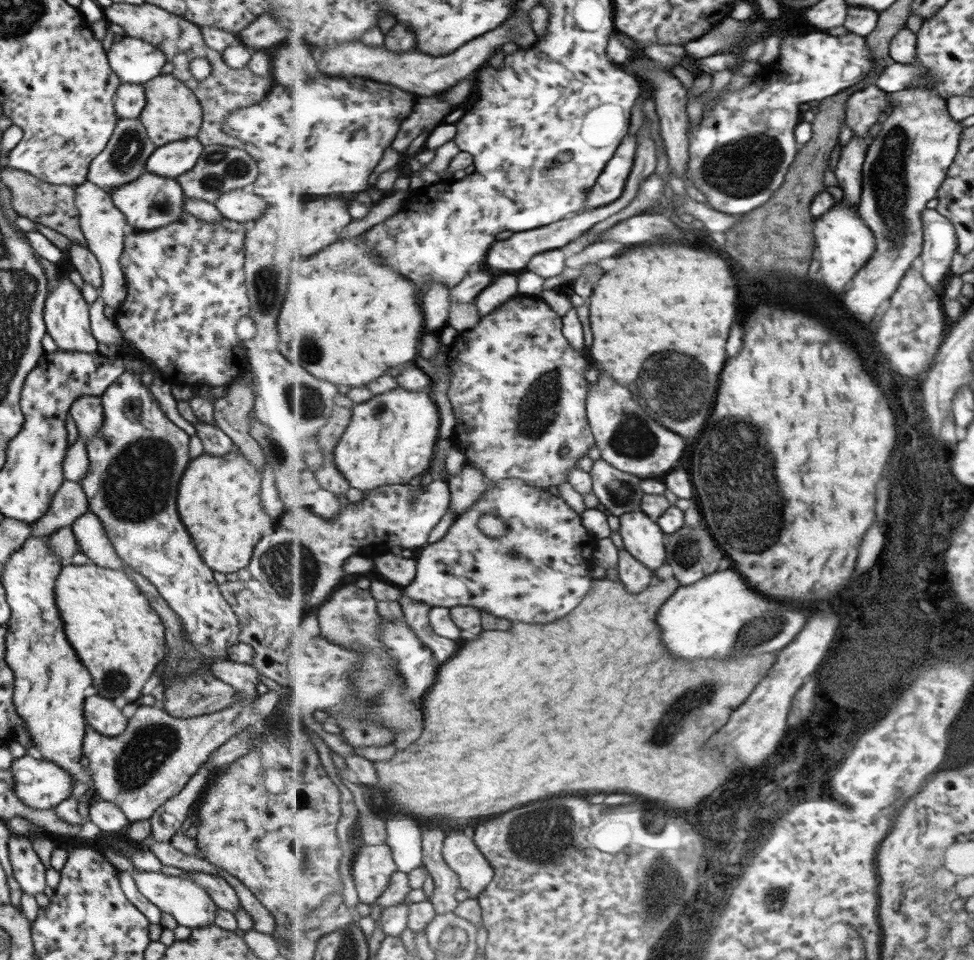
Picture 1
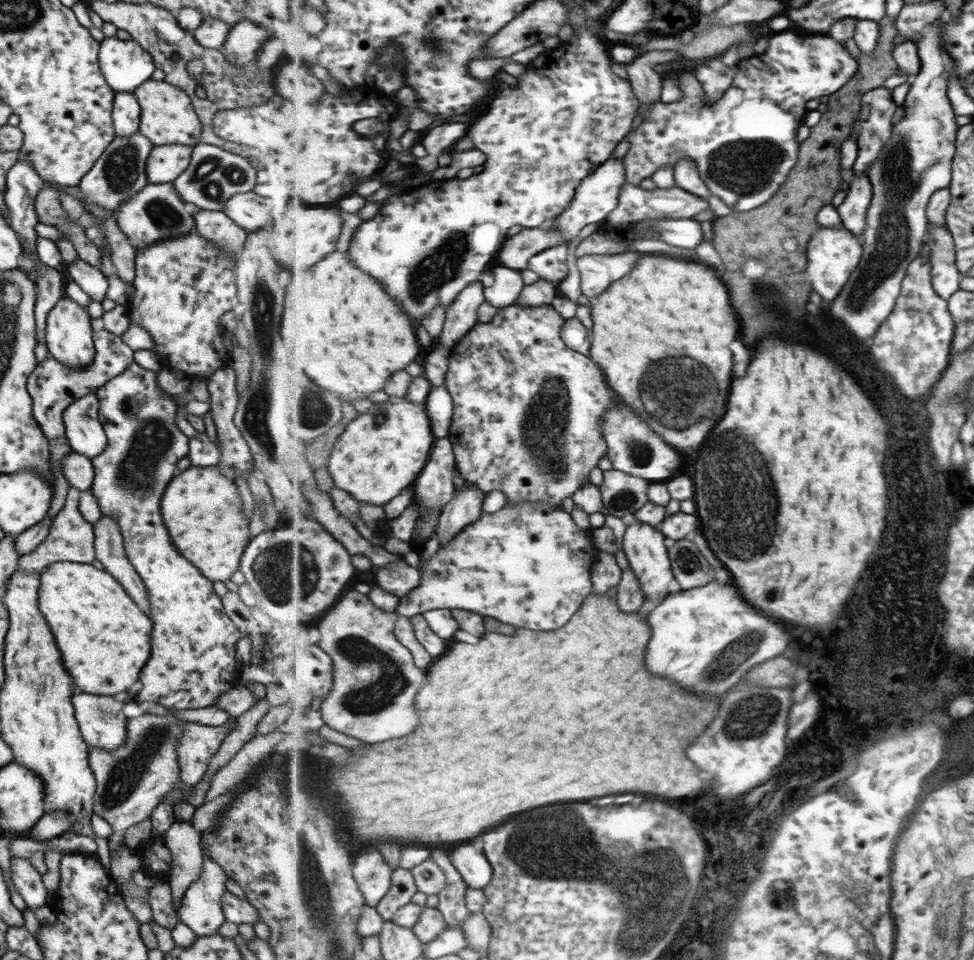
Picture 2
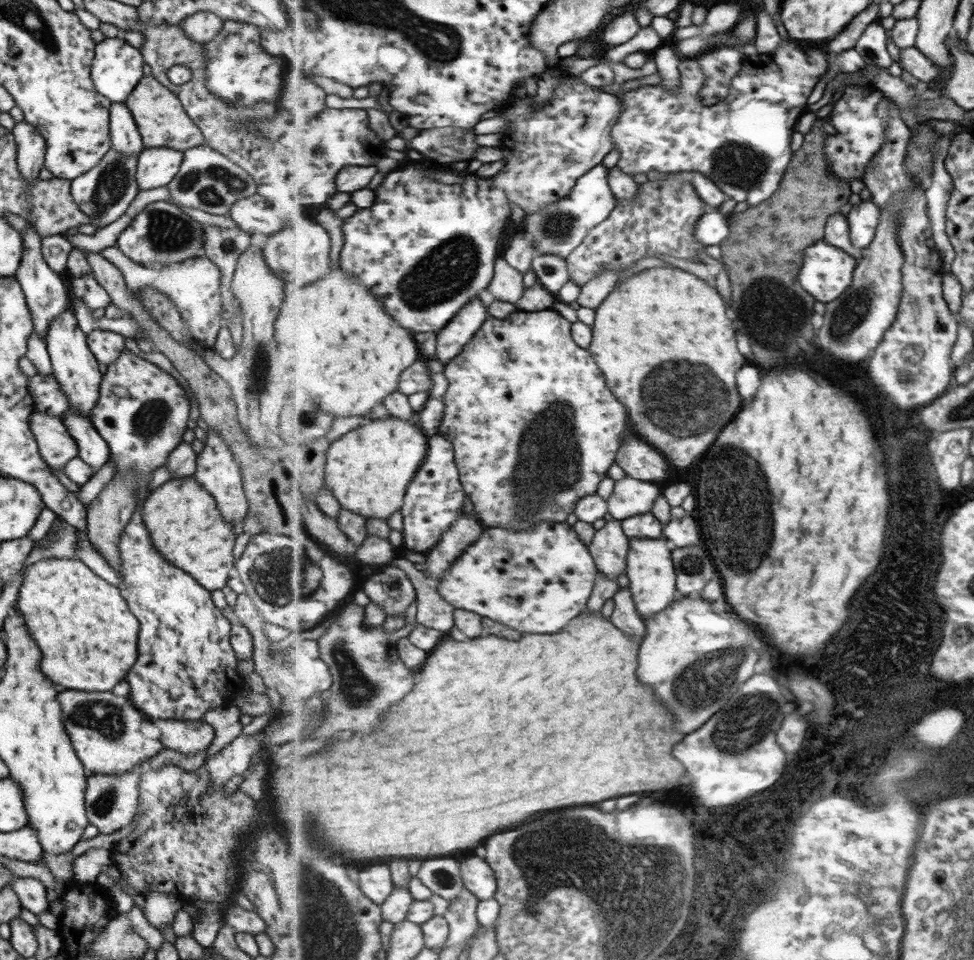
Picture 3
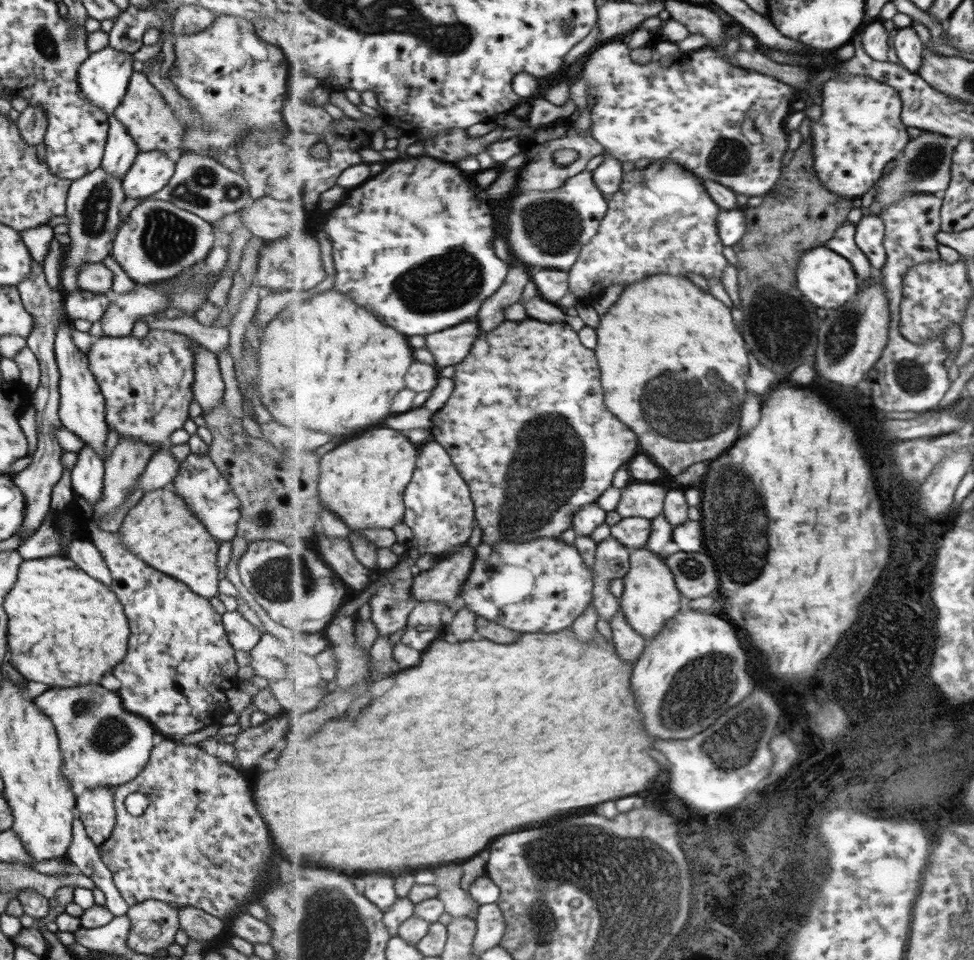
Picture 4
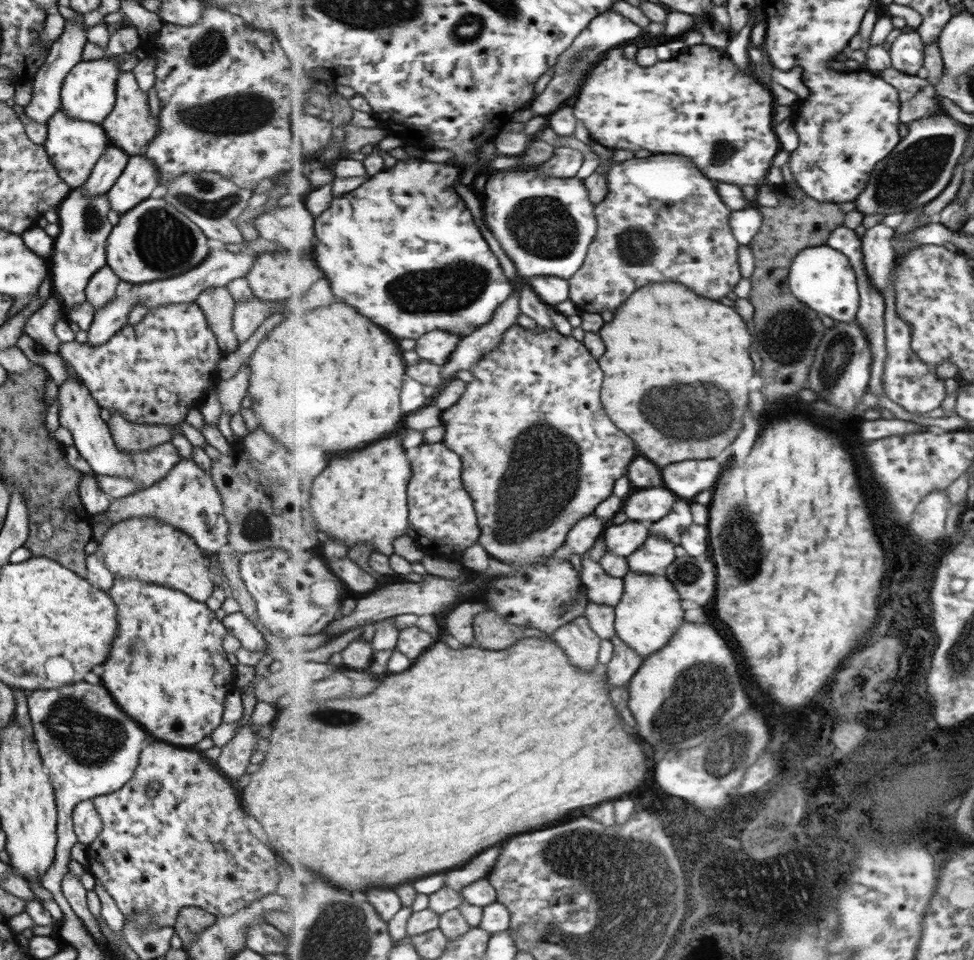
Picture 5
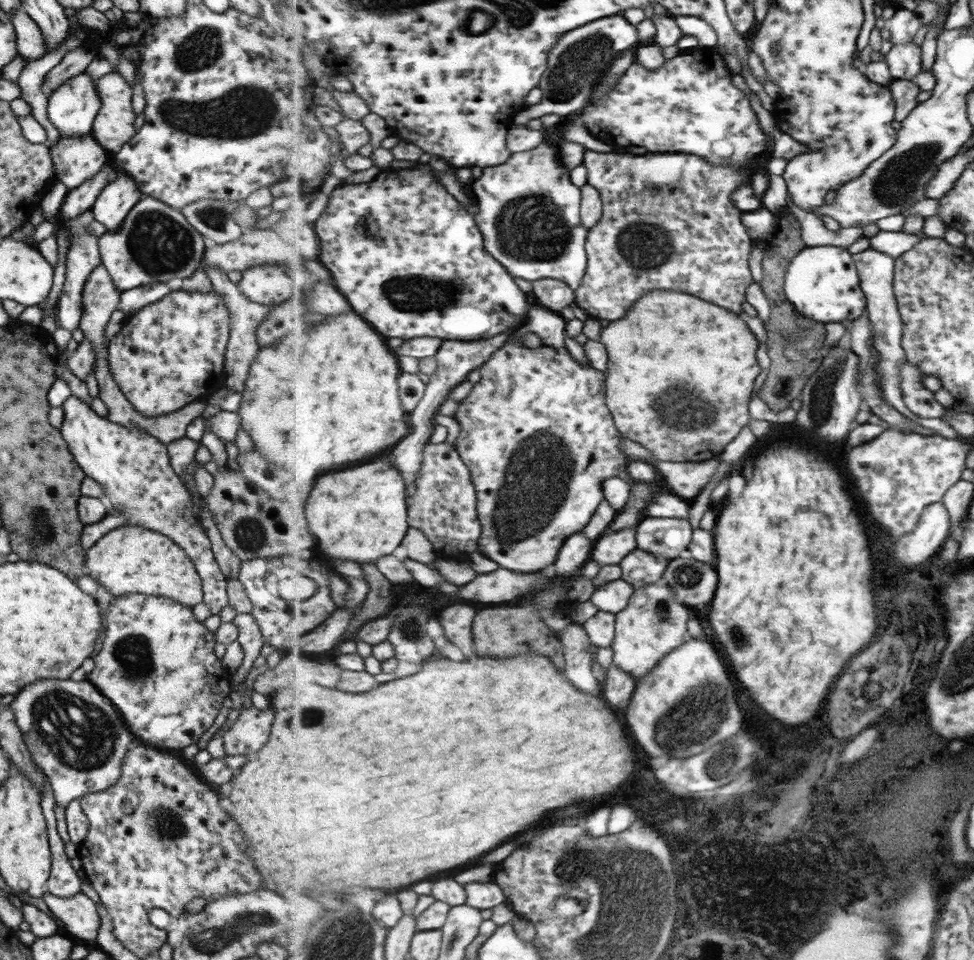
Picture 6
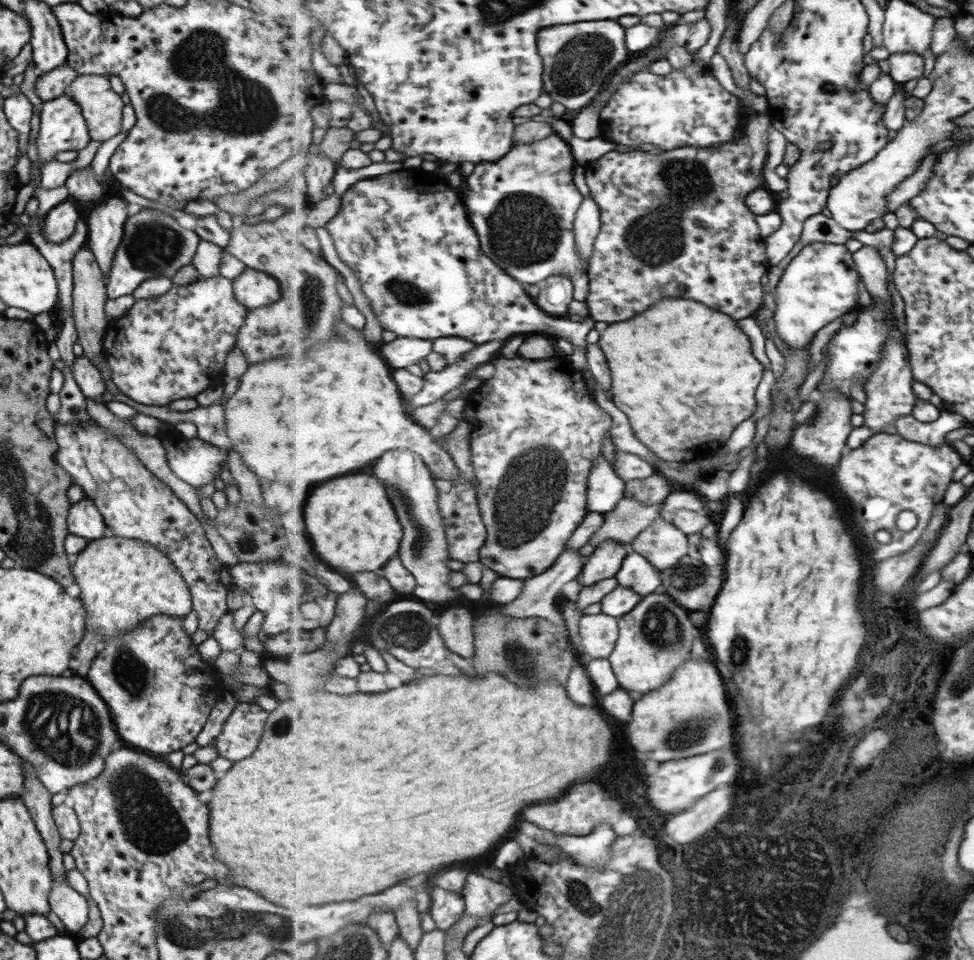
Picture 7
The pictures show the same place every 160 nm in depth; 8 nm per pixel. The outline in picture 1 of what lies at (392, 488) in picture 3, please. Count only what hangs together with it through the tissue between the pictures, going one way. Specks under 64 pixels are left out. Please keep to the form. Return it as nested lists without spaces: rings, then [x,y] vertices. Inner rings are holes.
[[[399,386],[387,394],[375,395],[373,400],[354,404],[351,422],[333,452],[336,465],[353,488],[370,491],[385,485],[406,485],[419,474],[423,486],[433,480],[431,466],[441,416],[431,400],[432,390],[433,386],[429,386],[411,392]]]

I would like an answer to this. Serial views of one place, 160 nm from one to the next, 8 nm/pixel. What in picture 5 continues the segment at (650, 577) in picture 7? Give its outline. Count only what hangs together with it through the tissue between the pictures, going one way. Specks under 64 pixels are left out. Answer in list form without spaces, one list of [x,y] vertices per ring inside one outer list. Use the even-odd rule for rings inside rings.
[[[649,535],[645,544],[628,556],[630,571],[665,576],[676,559],[675,545],[669,539]]]

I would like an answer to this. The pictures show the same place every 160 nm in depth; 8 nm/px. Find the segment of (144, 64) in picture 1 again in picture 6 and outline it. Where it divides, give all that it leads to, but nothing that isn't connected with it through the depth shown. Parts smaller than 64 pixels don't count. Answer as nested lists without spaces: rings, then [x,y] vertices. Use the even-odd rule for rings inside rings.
[[[83,71],[52,90],[46,113],[61,137],[82,137],[90,134],[99,107],[94,80]]]

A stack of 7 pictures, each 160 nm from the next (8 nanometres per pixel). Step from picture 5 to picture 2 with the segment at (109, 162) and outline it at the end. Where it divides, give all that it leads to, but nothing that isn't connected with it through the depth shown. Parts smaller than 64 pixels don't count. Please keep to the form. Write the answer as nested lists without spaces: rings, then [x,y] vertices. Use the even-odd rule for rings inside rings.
[[[117,92],[112,98],[111,120],[115,135],[129,136],[138,130],[140,108],[132,92]]]

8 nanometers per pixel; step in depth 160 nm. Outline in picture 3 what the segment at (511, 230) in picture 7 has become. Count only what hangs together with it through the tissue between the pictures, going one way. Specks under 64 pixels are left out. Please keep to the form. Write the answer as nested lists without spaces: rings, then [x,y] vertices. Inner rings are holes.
[[[603,164],[597,165],[578,180],[567,198],[552,202],[541,212],[536,211],[525,220],[525,226],[521,230],[531,236],[541,255],[553,254],[567,260],[586,241],[590,230],[610,217],[618,203],[610,185],[610,168]]]

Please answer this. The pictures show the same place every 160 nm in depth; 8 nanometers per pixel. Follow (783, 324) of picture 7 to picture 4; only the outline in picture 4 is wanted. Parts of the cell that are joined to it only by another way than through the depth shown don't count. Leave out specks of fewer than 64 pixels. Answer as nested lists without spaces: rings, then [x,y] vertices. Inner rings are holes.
[[[821,246],[809,250],[802,256],[797,271],[798,287],[803,296],[807,296],[815,306],[821,309],[831,310],[843,308],[858,297],[858,290],[861,287],[861,280],[851,262],[843,255]]]

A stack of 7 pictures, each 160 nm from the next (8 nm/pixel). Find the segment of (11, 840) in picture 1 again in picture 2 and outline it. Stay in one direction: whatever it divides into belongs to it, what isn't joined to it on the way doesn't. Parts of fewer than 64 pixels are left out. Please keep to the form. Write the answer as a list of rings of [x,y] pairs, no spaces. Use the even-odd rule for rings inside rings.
[[[10,858],[8,872],[15,890],[27,907],[33,909],[44,905],[47,893],[41,875],[25,858]]]

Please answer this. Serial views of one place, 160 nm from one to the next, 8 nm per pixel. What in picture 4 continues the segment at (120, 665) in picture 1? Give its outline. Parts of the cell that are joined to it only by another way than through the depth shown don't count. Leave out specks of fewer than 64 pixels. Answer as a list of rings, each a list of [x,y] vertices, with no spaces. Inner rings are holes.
[[[57,554],[24,560],[2,604],[7,614],[11,666],[25,681],[47,686],[97,684],[125,656],[129,626],[110,587],[89,578],[71,559]]]

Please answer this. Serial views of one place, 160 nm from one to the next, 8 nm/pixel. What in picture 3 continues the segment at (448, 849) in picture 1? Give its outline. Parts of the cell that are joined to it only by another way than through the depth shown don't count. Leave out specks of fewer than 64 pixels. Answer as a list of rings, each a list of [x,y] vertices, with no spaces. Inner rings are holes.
[[[479,856],[461,860],[465,886],[480,900],[489,900],[495,896],[498,880],[493,867]]]

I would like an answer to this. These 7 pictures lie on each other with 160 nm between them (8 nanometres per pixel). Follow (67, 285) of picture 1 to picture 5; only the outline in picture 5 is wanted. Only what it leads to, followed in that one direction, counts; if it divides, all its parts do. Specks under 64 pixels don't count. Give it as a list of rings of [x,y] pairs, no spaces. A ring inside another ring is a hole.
[[[78,377],[69,378],[58,386],[57,406],[58,424],[70,432],[72,445],[96,475],[127,477],[144,489],[161,480],[181,459],[177,449],[170,442],[152,446],[147,450],[136,450],[136,452],[119,450],[114,445],[108,426],[99,415],[100,406],[91,398],[89,389]]]

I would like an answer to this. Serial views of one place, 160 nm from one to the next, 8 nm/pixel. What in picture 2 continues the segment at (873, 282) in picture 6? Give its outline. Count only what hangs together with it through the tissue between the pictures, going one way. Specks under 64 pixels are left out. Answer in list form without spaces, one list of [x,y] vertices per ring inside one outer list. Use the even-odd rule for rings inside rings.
[[[854,171],[854,177],[849,183],[847,198],[841,206],[837,207],[844,226],[864,242],[866,229],[866,216],[874,195],[870,177]]]

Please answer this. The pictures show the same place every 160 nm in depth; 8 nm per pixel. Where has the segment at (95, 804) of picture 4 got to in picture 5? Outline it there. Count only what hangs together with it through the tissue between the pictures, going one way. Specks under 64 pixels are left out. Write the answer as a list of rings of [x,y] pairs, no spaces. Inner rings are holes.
[[[92,799],[79,801],[72,808],[71,820],[77,843],[87,845],[101,832],[101,819],[93,806]]]

